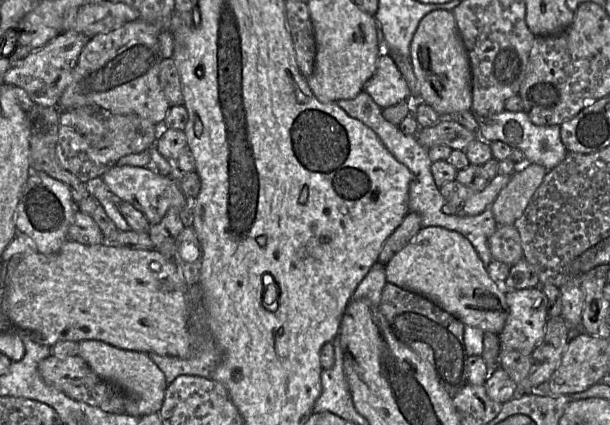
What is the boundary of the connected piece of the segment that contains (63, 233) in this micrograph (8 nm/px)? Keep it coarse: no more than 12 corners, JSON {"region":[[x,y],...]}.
{"region":[[31,170],[16,228],[42,254],[68,239],[77,210],[68,187]]}

